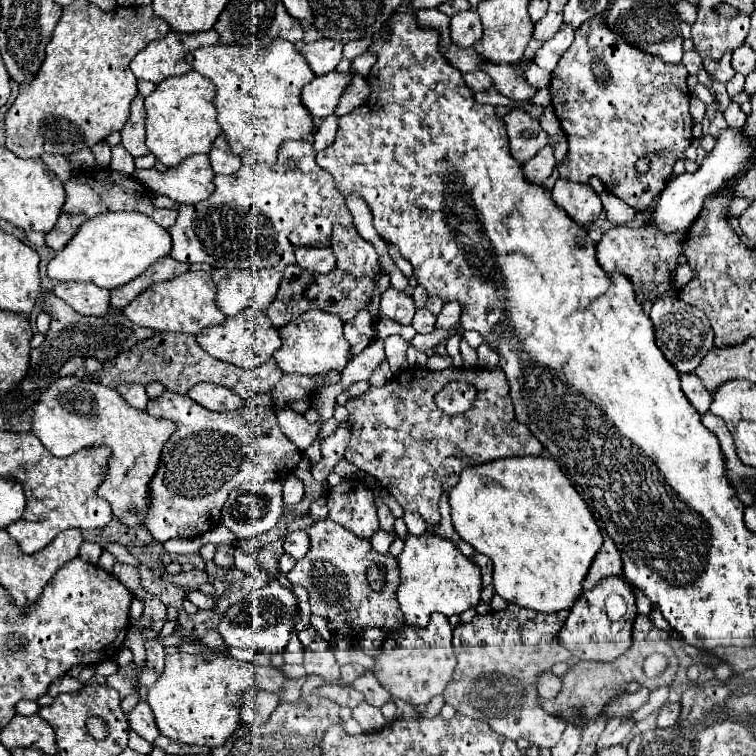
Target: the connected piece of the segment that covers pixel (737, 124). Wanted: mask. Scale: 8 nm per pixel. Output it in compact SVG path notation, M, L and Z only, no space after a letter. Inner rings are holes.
M729 104L729 108L723 112L723 116L725 116L725 122L727 122L727 126L729 128L741 128L743 126L743 122L745 122L745 114L741 112L741 108L739 108L739 104Z

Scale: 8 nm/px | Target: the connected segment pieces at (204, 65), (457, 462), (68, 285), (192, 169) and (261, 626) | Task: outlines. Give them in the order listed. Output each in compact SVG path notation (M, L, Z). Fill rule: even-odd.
M277 38L273 46L263 52L217 44L189 52L187 62L199 74L209 76L217 86L217 122L235 156L251 150L257 162L273 166L281 142L301 140L313 134L315 124L301 102L301 90L315 78L315 74L307 60L297 52L295 44Z
M411 366L389 380L385 386L369 386L367 392L363 392L361 396L351 396L345 406L349 410L349 418L355 418L355 434L351 436L345 460L375 476L405 512L419 512L427 526L439 524L439 498L459 482L459 474L465 466L477 466L511 456L539 456L543 450L541 442L529 432L529 428L515 418L513 402L509 398L509 384L505 372L499 366L469 370L447 368L443 372L431 372L427 368ZM451 380L471 382L477 390L477 398L465 414L451 416L439 410L435 404L435 394L443 390L443 386Z
M61 282L53 292L83 316L105 316L109 312L109 292L91 282Z
M203 154L191 156L183 160L179 166L169 168L167 172L157 172L155 168L149 170L135 170L133 174L143 186L169 196L177 204L195 204L205 200L213 186L213 170L209 158Z
M275 580L275 590L265 590L265 616L259 618L259 602L253 602L253 610L251 610L251 604L233 604L227 614L223 616L221 624L217 626L219 634L223 636L225 644L227 646L237 646L237 648L251 648L253 652L265 652L269 654L270 664L266 666L273 666L271 664L272 656L276 654L281 654L284 659L284 664L286 661L292 661L293 657L298 657L296 661L303 661L303 651L299 652L288 652L285 650L287 642L289 642L289 634L293 630L293 620L295 616L299 614L299 602L297 602L297 596L279 584L279 580ZM259 644L261 648L265 650L259 650ZM283 652L283 653L277 653Z

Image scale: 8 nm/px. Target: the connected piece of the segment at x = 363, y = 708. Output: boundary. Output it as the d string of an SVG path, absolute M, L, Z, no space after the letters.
M361 702L355 710L353 710L353 718L359 722L361 730L371 734L371 732L377 732L385 726L385 720L383 720L383 714L379 708L375 706L369 706L367 702Z

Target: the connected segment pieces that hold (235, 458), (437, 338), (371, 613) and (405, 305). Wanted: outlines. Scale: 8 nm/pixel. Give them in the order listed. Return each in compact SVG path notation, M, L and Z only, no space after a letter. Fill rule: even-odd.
M167 390L147 404L147 414L167 418L177 426L163 448L159 470L151 480L151 510L147 512L145 528L157 542L195 538L213 530L219 526L221 508L235 486L249 480L283 482L301 460L299 448L279 428L269 406L211 412L189 396Z
M435 328L431 334L415 334L415 338L411 340L411 346L415 346L415 348L419 348L419 350L425 352L425 350L437 346L439 342L443 342L443 340L455 336L455 334L459 334L459 328L451 328L451 330L439 330L439 328Z
M329 518L323 522L315 522L307 528L307 534L311 538L311 548L303 560L297 560L291 572L287 572L287 578L291 584L301 584L309 594L311 614L325 618L327 628L333 634L339 634L343 638L351 638L355 634L361 634L365 628L383 628L387 632L399 632L407 624L399 602L397 602L397 588L399 588L399 566L397 560L387 552L379 554L373 550L371 542L365 538L355 538L349 530L343 530L343 526L335 526ZM371 564L385 564L385 584L381 592L375 592L367 582L367 568Z
M387 288L381 296L381 308L379 316L387 320L395 320L399 324L411 324L415 314L415 304L413 298L407 296L405 292L399 292L395 288Z

